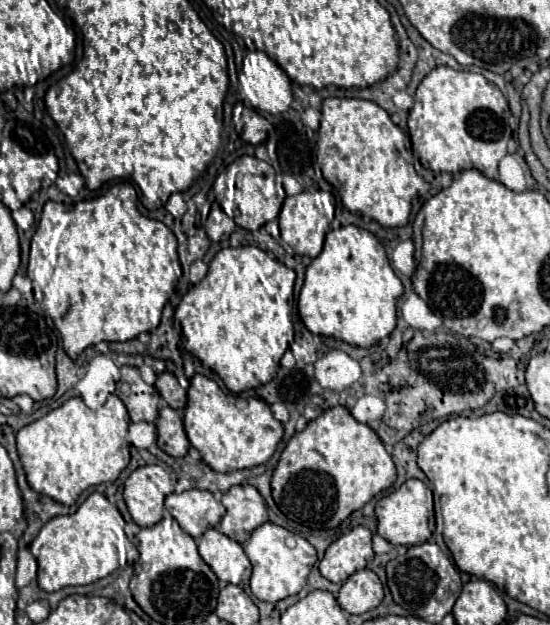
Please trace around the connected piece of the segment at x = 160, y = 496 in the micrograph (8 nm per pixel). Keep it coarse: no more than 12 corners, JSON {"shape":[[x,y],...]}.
{"shape":[[160,465],[132,471],[124,501],[136,525],[162,519],[174,491]]}

